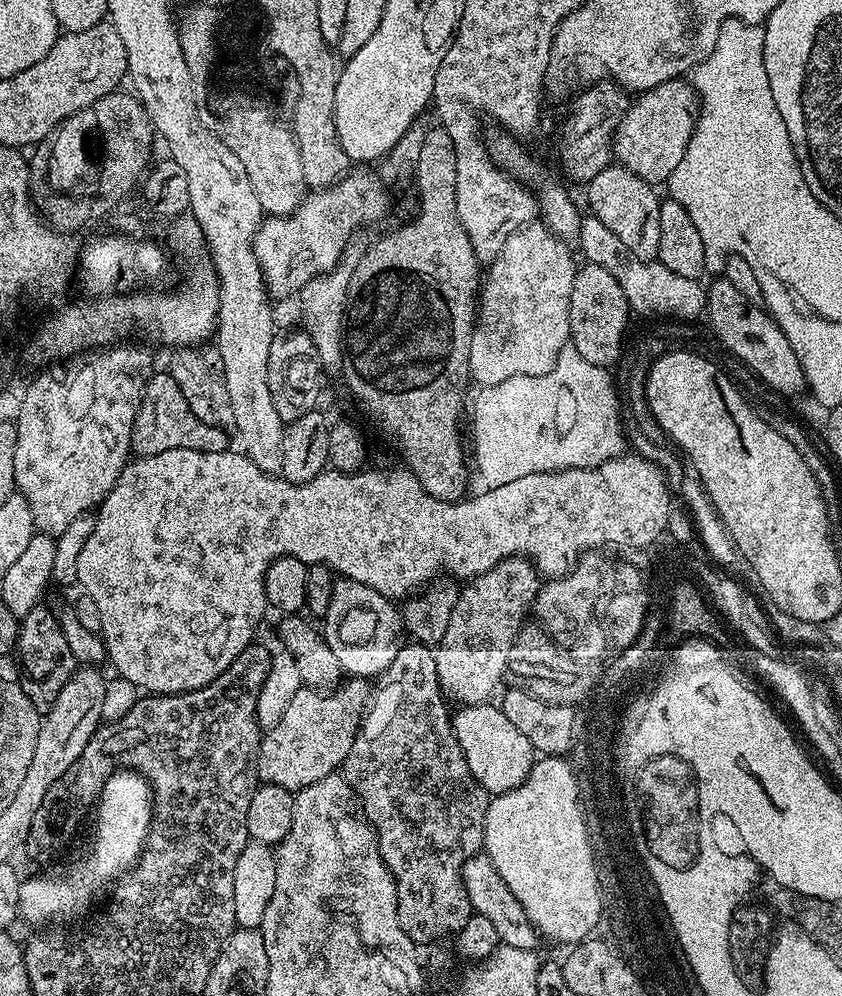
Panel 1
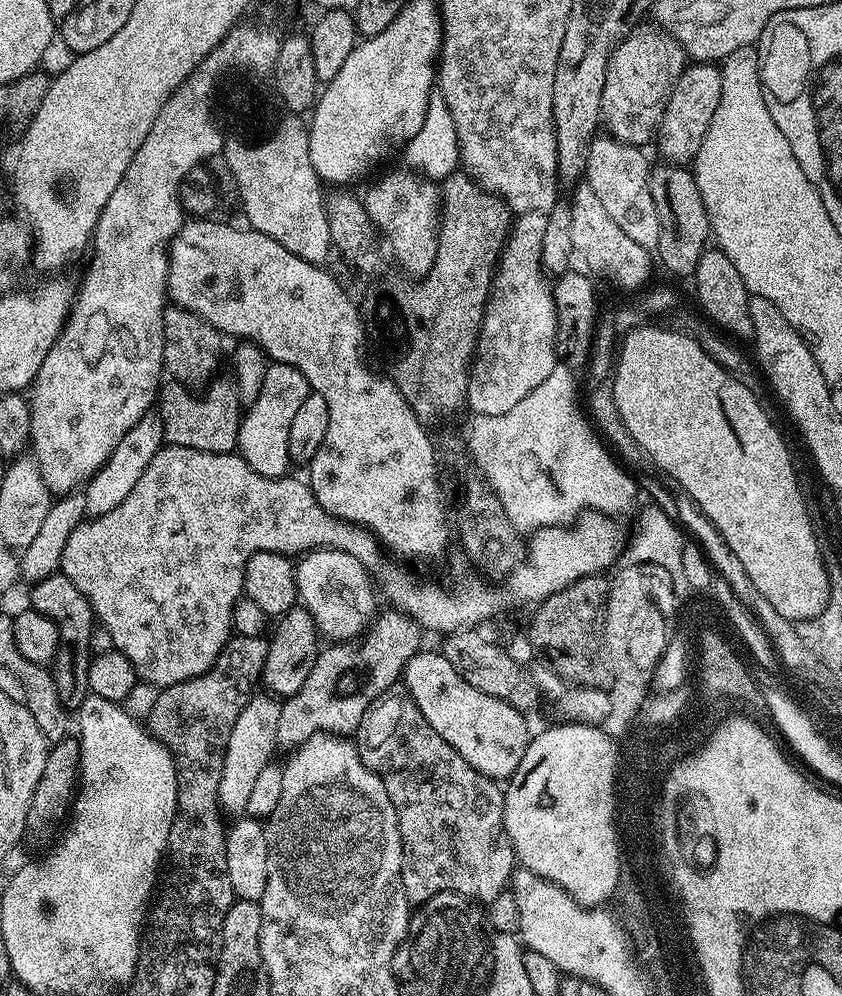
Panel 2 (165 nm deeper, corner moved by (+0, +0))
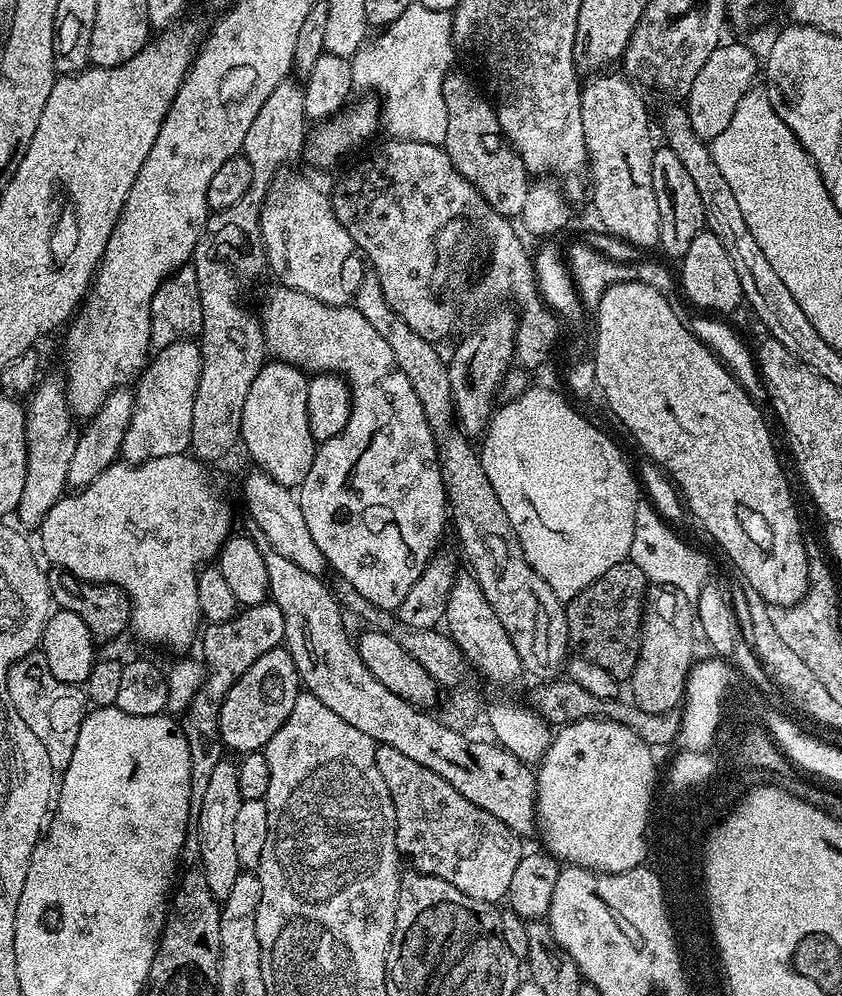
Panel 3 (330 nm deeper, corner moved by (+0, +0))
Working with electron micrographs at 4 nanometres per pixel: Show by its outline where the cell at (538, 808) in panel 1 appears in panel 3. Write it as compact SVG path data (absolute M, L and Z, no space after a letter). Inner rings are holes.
M595 718L595 719L584 719L584 720L575 720L572 723L566 723L553 735L552 738L552 745L546 750L546 754L544 755L543 760L539 761L538 767L535 769L536 773L536 824L538 825L538 836L540 832L540 836L544 839L543 847L547 849L551 855L555 856L557 861L563 862L565 865L568 866L575 866L577 868L591 868L594 872L625 872L626 870L630 870L631 868L638 868L641 867L645 863L644 855L648 852L648 822L650 826L650 817L653 815L654 807L652 808L652 791L654 793L657 791L658 788L658 776L656 780L656 760L652 757L654 754L653 749L648 746L646 742L642 740L634 732L632 729L628 729L624 725L620 725L618 722L605 720L603 718Z

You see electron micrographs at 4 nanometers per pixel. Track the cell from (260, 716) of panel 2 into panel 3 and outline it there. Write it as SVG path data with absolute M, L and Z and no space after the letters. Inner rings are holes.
M222 758L218 762L218 766L214 766L214 774L210 774L210 783L206 786L206 790L202 793L198 800L198 820L200 816L200 825L195 825L194 832L200 835L200 864L202 875L206 886L210 890L212 896L218 902L223 902L230 894L230 890L234 887L234 881L240 877L242 871L238 862L238 849L234 843L234 821L238 818L238 810L244 804L245 800L238 790L238 770L233 761L228 758Z

